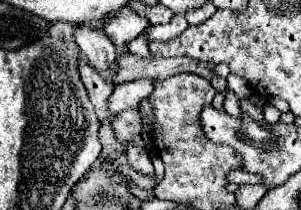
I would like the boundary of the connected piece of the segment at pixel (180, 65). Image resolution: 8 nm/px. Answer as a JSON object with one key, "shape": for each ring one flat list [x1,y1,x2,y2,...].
{"shape":[[120,53,116,57,116,75,112,77,114,85,136,81,136,79,154,79,162,81,178,73,196,73,200,77,206,77,214,83,216,91,226,93,226,83,222,77,212,73,212,63,200,63,188,57,176,57,176,59,144,59,130,53]]}

